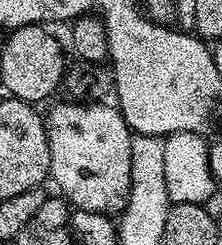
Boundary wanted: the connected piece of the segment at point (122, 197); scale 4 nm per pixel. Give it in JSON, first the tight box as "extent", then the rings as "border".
{"extent":[44,100,131,214],"border":[[[81,100],[66,101],[70,102],[58,102],[44,114],[46,139],[50,149],[50,174],[59,178],[58,186],[63,190],[61,193],[75,207],[95,210],[101,214],[121,211],[129,196],[131,128],[122,119],[122,111],[118,109],[117,105],[106,106],[107,104],[102,102],[83,102]]]}

